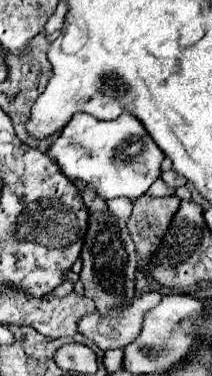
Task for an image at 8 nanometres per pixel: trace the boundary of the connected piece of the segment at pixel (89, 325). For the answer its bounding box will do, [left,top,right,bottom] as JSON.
[78,291,160,351]

